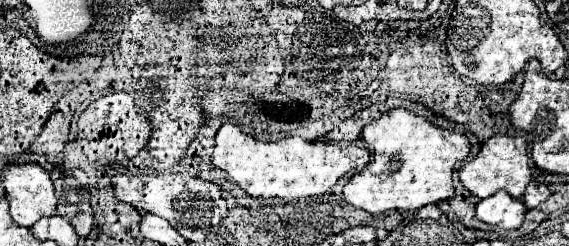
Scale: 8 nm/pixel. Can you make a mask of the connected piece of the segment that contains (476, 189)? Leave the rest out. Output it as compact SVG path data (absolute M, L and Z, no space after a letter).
M511 136L489 138L481 146L477 158L473 158L461 166L459 178L461 178L463 186L477 198L489 198L491 194L495 194L499 190L507 190L513 198L521 198L527 184L531 182L529 154L527 154L525 138L511 138Z

